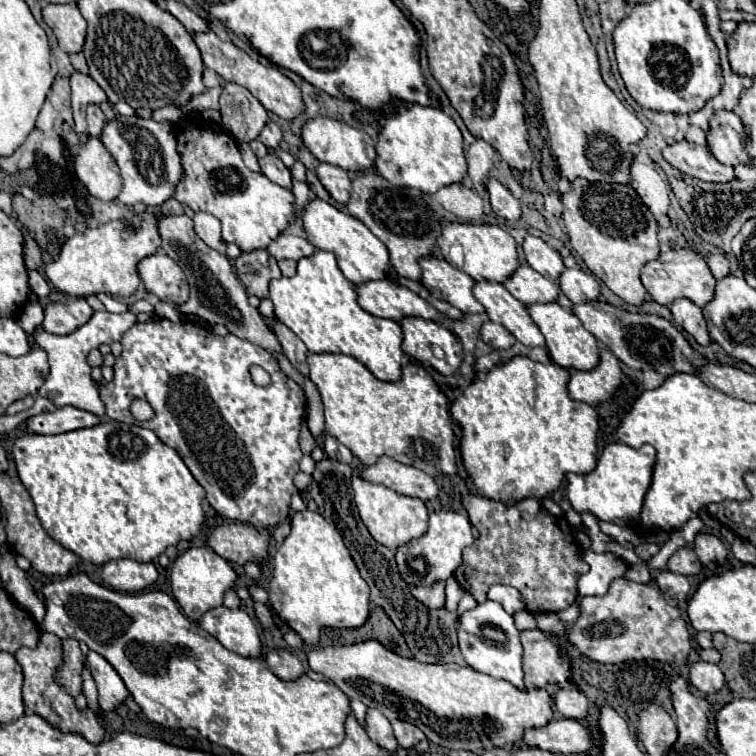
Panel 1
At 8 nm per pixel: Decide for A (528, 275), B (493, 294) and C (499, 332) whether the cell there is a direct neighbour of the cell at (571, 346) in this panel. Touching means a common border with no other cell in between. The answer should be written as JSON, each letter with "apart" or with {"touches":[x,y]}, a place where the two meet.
{"A":{"touches":[542,303]},"B":{"touches":[537,327]},"C":"apart"}

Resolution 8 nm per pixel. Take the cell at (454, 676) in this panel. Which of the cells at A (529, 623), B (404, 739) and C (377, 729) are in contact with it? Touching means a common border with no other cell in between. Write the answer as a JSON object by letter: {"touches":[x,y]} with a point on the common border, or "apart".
{"A":"apart","B":{"touches":[412,724]},"C":{"touches":[381,713]}}

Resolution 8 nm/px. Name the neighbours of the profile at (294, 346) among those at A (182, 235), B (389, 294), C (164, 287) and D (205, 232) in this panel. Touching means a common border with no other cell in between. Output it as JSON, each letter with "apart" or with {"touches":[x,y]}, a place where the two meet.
{"A":{"touches":[275,335]},"B":"apart","C":"apart","D":"apart"}

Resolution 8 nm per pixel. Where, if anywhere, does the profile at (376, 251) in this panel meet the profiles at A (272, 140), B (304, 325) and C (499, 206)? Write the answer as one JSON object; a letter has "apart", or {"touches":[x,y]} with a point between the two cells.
{"A":"apart","B":{"touches":[337,265]},"C":"apart"}

